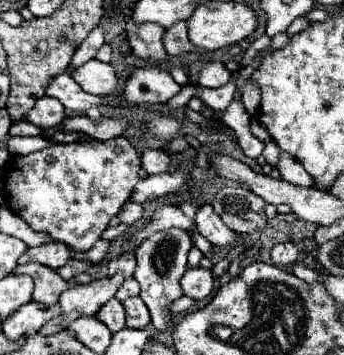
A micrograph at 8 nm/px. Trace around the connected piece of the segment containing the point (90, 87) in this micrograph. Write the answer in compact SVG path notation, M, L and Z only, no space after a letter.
M92 59L80 67L74 67L70 77L90 95L112 95L120 91L116 69L110 63Z

